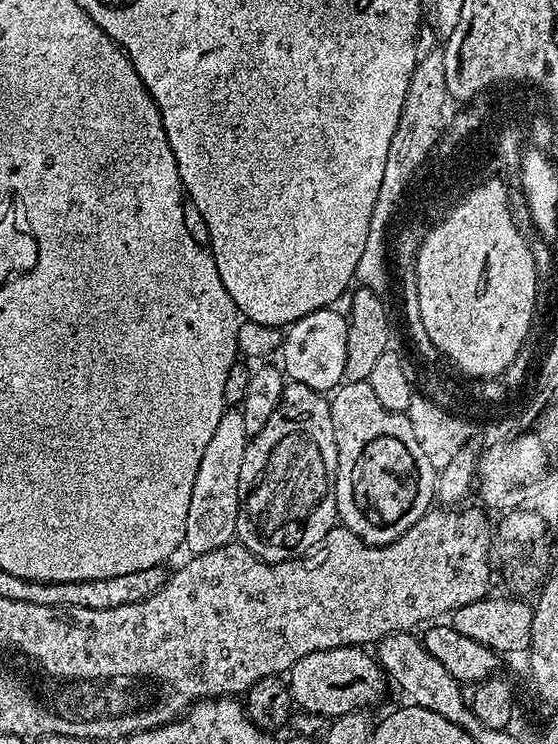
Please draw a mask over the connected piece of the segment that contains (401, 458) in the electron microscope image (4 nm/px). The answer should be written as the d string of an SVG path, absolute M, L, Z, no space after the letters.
M350 380L340 384L331 393L330 403L334 418L334 438L338 442L335 490L339 523L365 544L394 542L433 507L432 470L417 444L410 418L403 412L386 410L386 406L378 402L367 380Z

